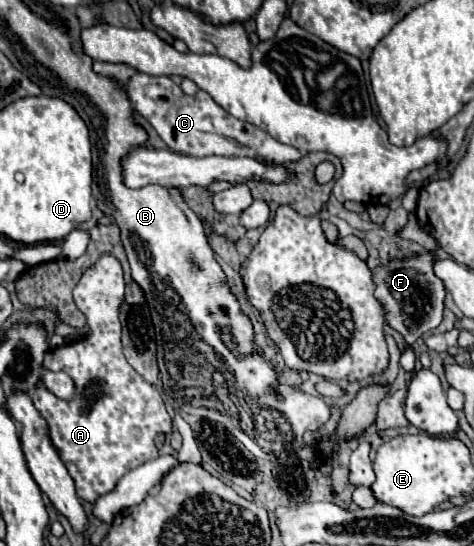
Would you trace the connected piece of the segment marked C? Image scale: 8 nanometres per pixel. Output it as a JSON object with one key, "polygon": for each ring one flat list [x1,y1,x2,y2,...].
{"polygon":[[136,73,126,85,128,97,134,109,158,131,162,141,170,151,208,157,208,155,238,155,238,157,262,157,274,163,288,163,302,157,294,147,278,143,268,133,252,123,244,123,230,113,226,113,208,93,198,91,194,97,182,93,182,89,170,77,154,77,146,73]]}

